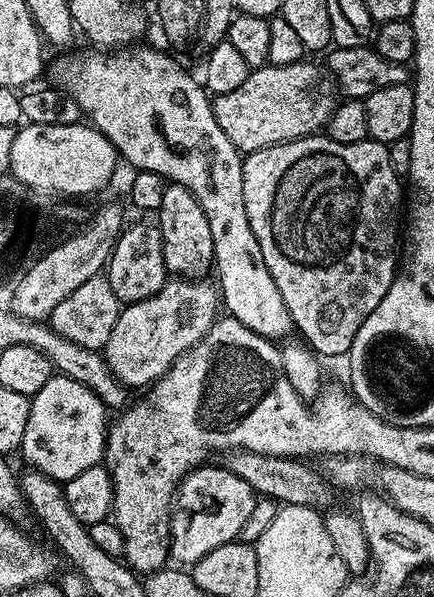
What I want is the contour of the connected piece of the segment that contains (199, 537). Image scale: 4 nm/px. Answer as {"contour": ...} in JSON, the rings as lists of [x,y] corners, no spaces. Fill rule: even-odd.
{"contour":[[[199,466],[185,476],[174,493],[170,510],[170,554],[179,565],[192,566],[208,550],[239,539],[241,527],[252,513],[256,493],[244,478],[236,478],[224,466]]]}

